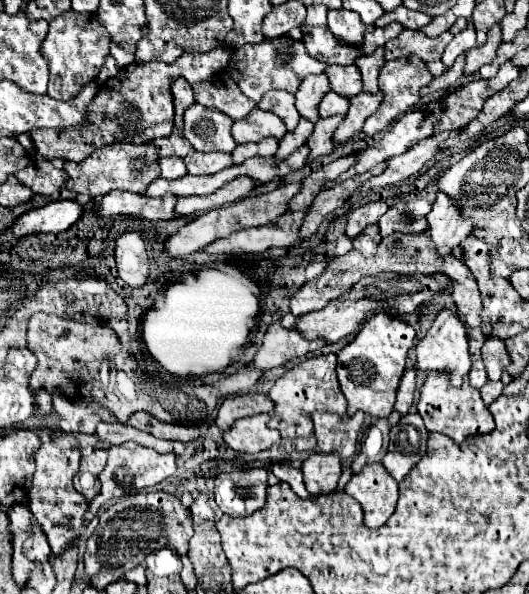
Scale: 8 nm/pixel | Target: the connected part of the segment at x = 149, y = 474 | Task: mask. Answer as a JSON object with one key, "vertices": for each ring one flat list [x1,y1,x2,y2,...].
{"vertices":[[127,441,123,445,111,447,109,449,109,459,107,465,103,469,103,473,99,475,101,481,101,493,97,495,97,499,93,503,89,503,89,517,93,517,97,513,97,509,101,505,105,505,109,499,115,497,129,497,135,495,147,487,153,487,157,483,161,483,163,479,171,477,175,473,175,455,167,453,167,455,159,455,157,451,149,449,149,447,141,447,135,441]]}

